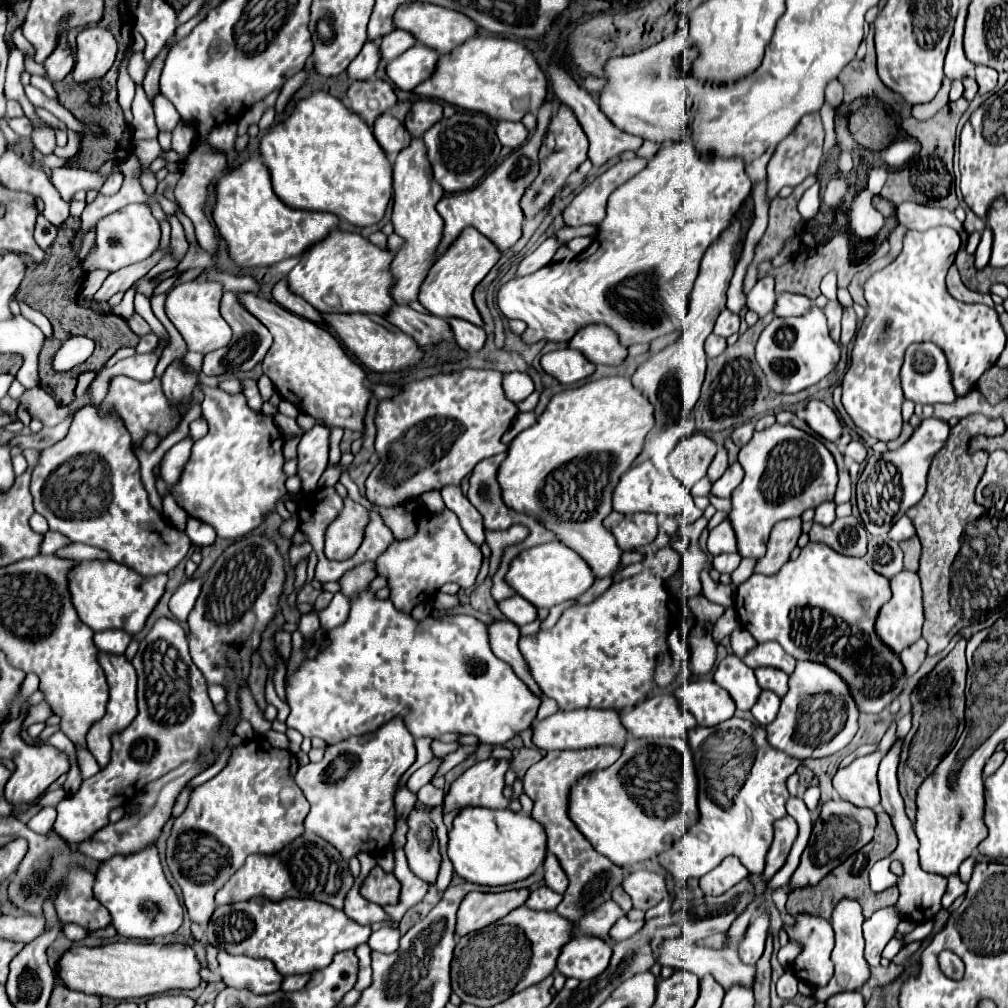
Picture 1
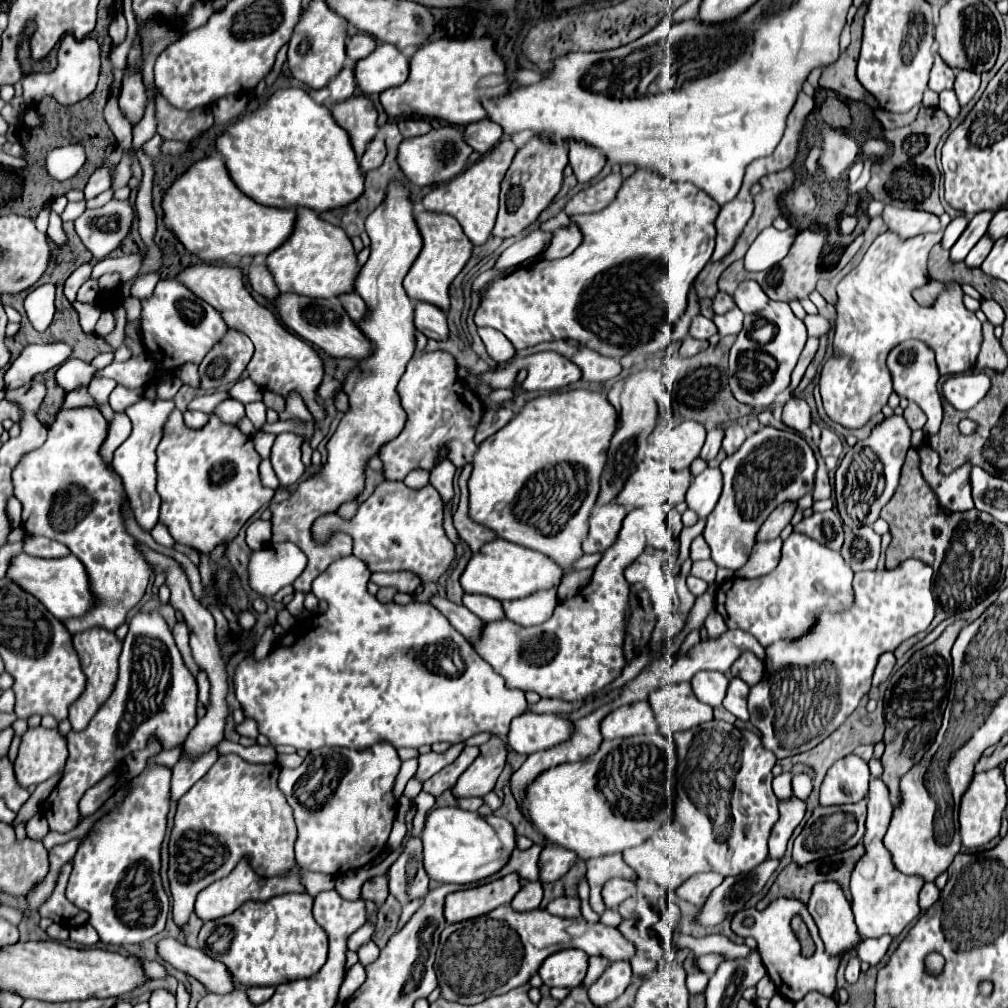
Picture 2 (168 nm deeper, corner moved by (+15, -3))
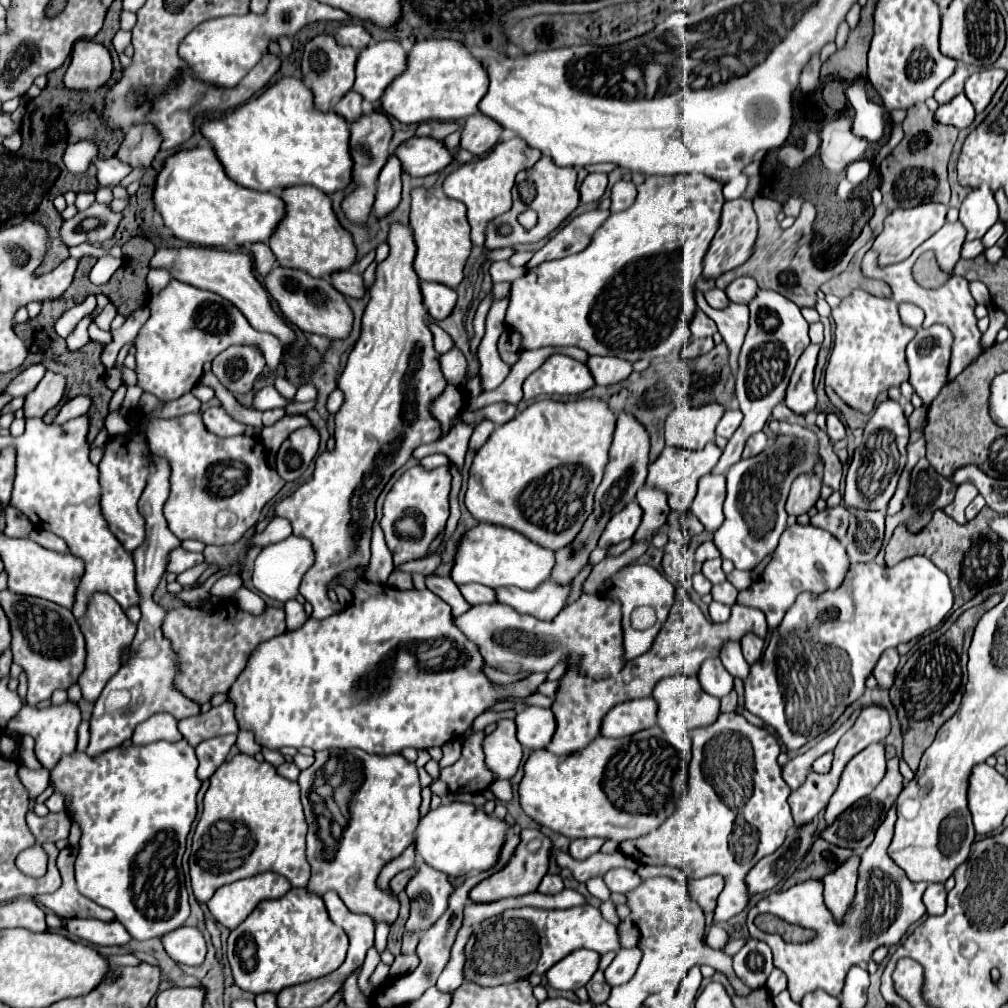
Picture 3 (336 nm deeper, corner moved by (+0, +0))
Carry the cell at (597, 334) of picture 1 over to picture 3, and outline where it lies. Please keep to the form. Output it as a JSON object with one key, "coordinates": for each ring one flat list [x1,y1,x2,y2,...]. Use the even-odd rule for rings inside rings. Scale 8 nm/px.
{"coordinates":[[588,356,586,366,590,368,598,386,610,386,622,382,632,372,632,364,628,360,610,358,610,356]]}

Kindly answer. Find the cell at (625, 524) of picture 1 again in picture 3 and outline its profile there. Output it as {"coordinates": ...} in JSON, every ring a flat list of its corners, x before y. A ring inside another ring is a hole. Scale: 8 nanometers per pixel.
{"coordinates":[[630,502,624,510,620,510,612,520,608,522,608,528,600,536,600,548,610,548,614,544,620,544,622,540,628,540,634,536,636,528,642,520,642,508,636,502]]}

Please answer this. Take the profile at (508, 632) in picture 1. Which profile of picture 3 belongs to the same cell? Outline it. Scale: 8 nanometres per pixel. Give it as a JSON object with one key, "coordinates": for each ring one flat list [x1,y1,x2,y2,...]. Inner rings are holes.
{"coordinates":[[432,574,426,578,426,586,428,590,432,590,436,596,440,596,446,604,452,606,452,614,454,616,460,616,464,612,468,612,468,608,472,608,464,596,460,594,460,588,452,582,452,578,444,578,444,576,438,576,438,574]]}

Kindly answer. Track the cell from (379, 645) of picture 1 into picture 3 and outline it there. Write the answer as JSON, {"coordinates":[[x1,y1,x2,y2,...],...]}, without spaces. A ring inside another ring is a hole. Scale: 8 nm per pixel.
{"coordinates":[[356,568,356,572,342,572,338,576,340,586,348,588,352,592,352,602,338,614,324,618,324,620,314,620,308,618,308,622,294,630,294,632,284,632,272,640,262,642,250,656,248,666,244,668,244,672,238,676,238,680,230,686,228,690,228,700,232,700,236,704,236,720,240,728,252,730,256,736,256,742,262,746,268,746,272,750,280,750,282,746,310,746,312,750,328,750,328,748,362,748,368,754,398,754,404,748,412,746,416,750,420,748,432,748,432,746,442,746,444,742,456,740,460,738,470,726,472,722,488,712,492,706,496,706,498,702,506,700,506,698,528,698,532,694,536,694,536,688,547,679,547,673,533,673,518,682,512,684,496,684,492,682,486,674,484,674,484,660,480,656,480,650,476,648,476,644,472,644,472,640,468,640,454,622,452,616,452,608,442,602,434,592,430,590,398,590,386,584,372,584,366,580,366,570,368,568]]}

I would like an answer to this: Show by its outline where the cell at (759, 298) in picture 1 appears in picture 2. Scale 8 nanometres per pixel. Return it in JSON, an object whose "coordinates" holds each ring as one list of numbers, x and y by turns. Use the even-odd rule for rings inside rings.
{"coordinates":[[717,293,717,295,711,299,711,309,713,309,715,315,723,315,725,311,733,309,733,299,731,299,731,295,727,295,727,293]]}

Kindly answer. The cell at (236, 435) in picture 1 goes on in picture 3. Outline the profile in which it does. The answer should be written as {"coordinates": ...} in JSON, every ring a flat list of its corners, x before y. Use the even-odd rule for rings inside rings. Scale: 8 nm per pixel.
{"coordinates":[[144,420,146,438,150,450,164,456,172,464,172,492,164,506,164,516,170,530,180,538,194,538,204,544,234,544,238,542,260,518,260,512,268,500,272,500,286,484,276,470,268,466,266,448,256,436,230,436,220,438,204,424,152,424]]}

